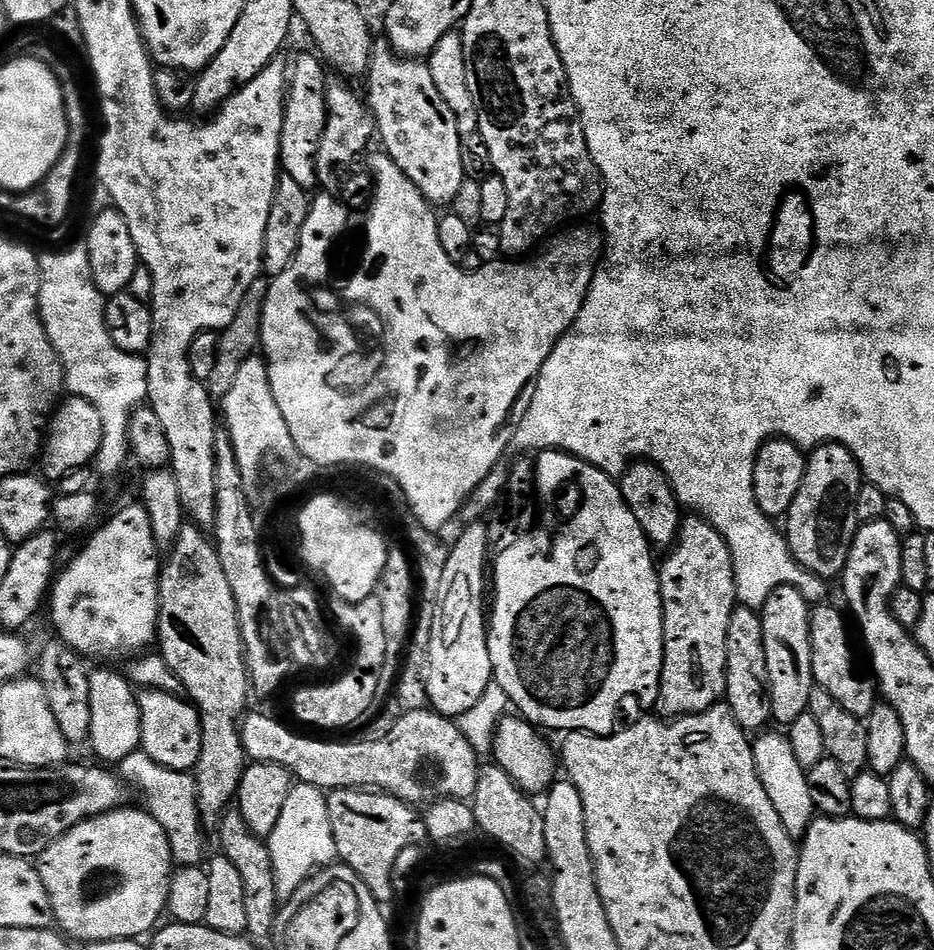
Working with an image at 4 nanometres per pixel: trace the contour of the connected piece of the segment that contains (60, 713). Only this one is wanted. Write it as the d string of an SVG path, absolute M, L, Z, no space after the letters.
M56 638L41 650L40 661L34 664L35 675L42 682L42 690L46 690L46 702L50 702L54 713L54 722L72 746L83 745L90 734L90 668L84 664L87 664L85 657Z

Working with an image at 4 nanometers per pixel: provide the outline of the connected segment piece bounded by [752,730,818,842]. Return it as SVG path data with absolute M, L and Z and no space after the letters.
M765 731L755 737L752 753L754 766L758 770L758 778L770 797L774 810L778 810L778 818L782 818L782 826L786 826L786 834L794 841L803 841L804 835L818 813L814 806L814 798L810 798L810 782L806 769L794 758L794 746L790 746L787 735L783 731Z

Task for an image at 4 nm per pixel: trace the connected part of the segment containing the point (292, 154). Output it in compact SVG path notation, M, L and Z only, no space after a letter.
M300 54L290 66L288 97L284 107L282 138L280 139L280 167L283 175L294 178L298 186L312 190L317 187L316 159L323 132L328 122L327 82L325 65L315 54Z

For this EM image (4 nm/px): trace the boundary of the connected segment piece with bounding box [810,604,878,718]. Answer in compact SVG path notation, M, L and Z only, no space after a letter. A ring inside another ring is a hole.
M820 604L811 609L810 646L812 647L812 678L815 687L826 690L842 710L867 718L878 702L875 687L868 688L868 680L856 673L856 660L852 657L852 640L848 637L848 624L832 604Z

